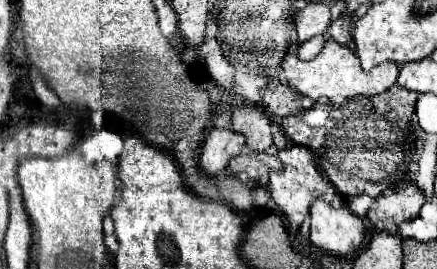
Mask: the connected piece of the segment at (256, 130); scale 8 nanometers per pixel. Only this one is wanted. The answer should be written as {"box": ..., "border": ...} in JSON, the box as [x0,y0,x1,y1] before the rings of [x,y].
{"box":[232,107,272,151],"border":[[[238,107],[232,113],[232,129],[246,137],[246,145],[252,151],[266,151],[272,147],[270,119],[254,107]]]}

